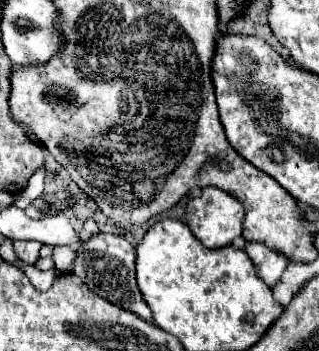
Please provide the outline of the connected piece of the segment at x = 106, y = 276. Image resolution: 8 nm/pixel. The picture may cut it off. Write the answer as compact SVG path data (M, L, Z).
M98 232L98 234L80 242L80 246L76 250L76 260L74 260L70 272L74 276L78 276L98 296L102 296L102 298L110 300L112 304L118 304L126 310L132 310L134 314L142 316L144 320L152 320L152 312L146 306L146 302L136 286L134 260L136 260L136 250L124 236Z

